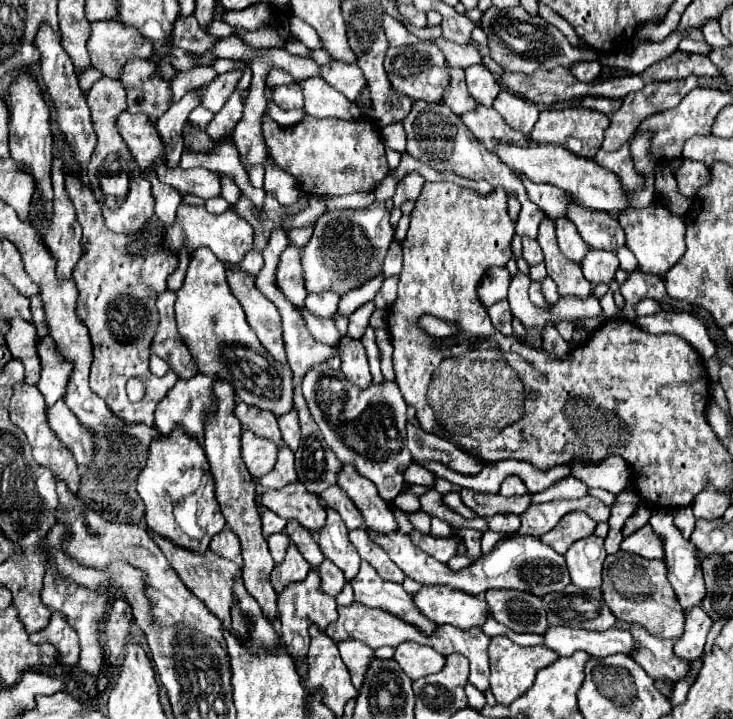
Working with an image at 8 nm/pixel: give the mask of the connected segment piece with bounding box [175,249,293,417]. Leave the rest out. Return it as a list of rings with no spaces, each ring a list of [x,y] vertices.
[[[207,249],[191,253],[191,263],[175,301],[177,329],[201,373],[235,383],[235,393],[247,405],[273,411],[277,417],[293,409],[293,383],[287,365],[271,361],[271,355],[261,347],[257,335],[245,321],[239,301],[231,295],[225,281],[225,263],[215,259]]]

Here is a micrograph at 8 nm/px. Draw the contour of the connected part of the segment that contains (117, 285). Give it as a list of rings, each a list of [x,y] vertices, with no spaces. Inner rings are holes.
[[[71,167],[65,177],[67,193],[75,205],[77,221],[83,227],[81,259],[75,265],[73,279],[79,287],[77,315],[79,321],[89,329],[93,343],[91,363],[91,391],[105,399],[113,415],[125,423],[153,425],[153,413],[157,403],[177,383],[177,375],[169,371],[165,377],[155,377],[149,371],[151,339],[155,337],[155,325],[159,325],[159,313],[155,311],[155,299],[167,289],[167,277],[175,271],[179,259],[171,255],[163,243],[151,245],[137,255],[129,253],[131,243],[141,243],[143,235],[119,235],[107,229],[103,223],[101,207],[93,195],[93,189],[81,175],[73,175]],[[131,377],[143,377],[147,393],[139,403],[131,403],[125,393],[125,383]]]

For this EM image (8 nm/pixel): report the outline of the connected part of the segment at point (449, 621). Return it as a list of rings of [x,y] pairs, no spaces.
[[[425,585],[413,599],[423,615],[437,625],[455,625],[459,629],[481,627],[483,615],[489,613],[485,599],[443,585]]]

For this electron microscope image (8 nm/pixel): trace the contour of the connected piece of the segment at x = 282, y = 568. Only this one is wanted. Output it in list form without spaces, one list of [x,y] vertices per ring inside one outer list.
[[[291,543],[287,549],[287,557],[281,565],[275,565],[273,573],[271,573],[271,583],[273,589],[279,593],[283,591],[283,587],[287,587],[287,583],[297,583],[303,581],[309,573],[311,565],[303,559],[303,555],[299,553],[299,549]]]

